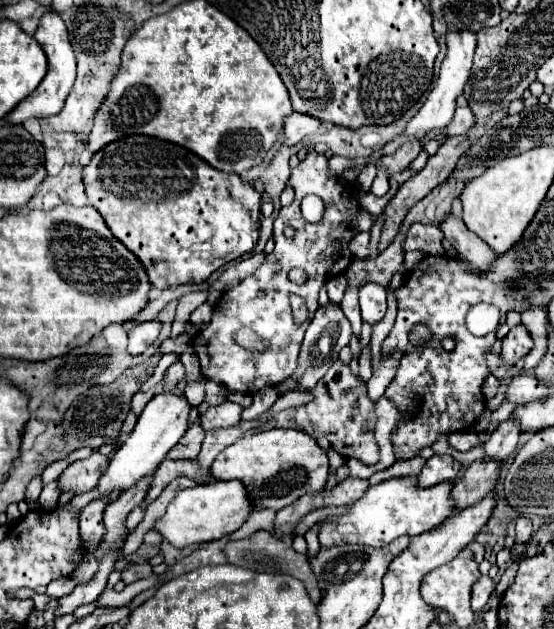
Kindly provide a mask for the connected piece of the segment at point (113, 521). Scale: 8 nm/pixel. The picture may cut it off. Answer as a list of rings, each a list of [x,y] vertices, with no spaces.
[[[148,474],[148,478],[142,478],[142,482],[136,482],[136,486],[132,486],[132,490],[124,490],[124,494],[120,494],[114,502],[108,504],[108,508],[104,510],[104,524],[106,524],[108,532],[100,542],[102,550],[110,550],[110,548],[124,544],[124,540],[122,540],[124,518],[144,500],[144,494],[148,494],[150,480],[152,480],[152,474]]]

